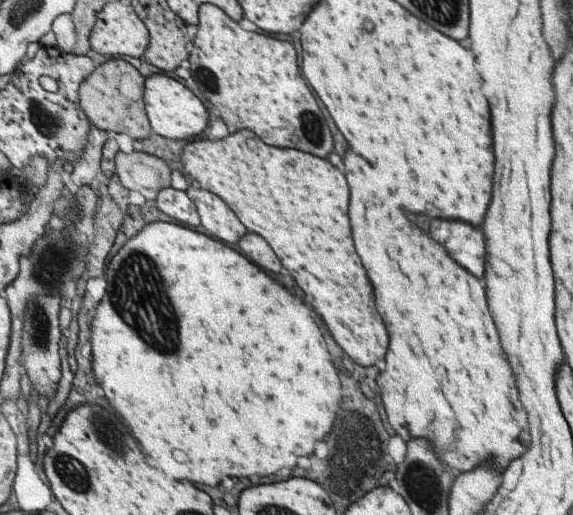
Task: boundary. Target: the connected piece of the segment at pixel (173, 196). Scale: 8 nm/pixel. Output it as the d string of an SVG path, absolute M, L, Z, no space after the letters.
M165 188L159 192L156 200L157 208L176 220L182 220L190 226L201 227L202 220L198 212L197 204L187 191L176 190L176 188Z

